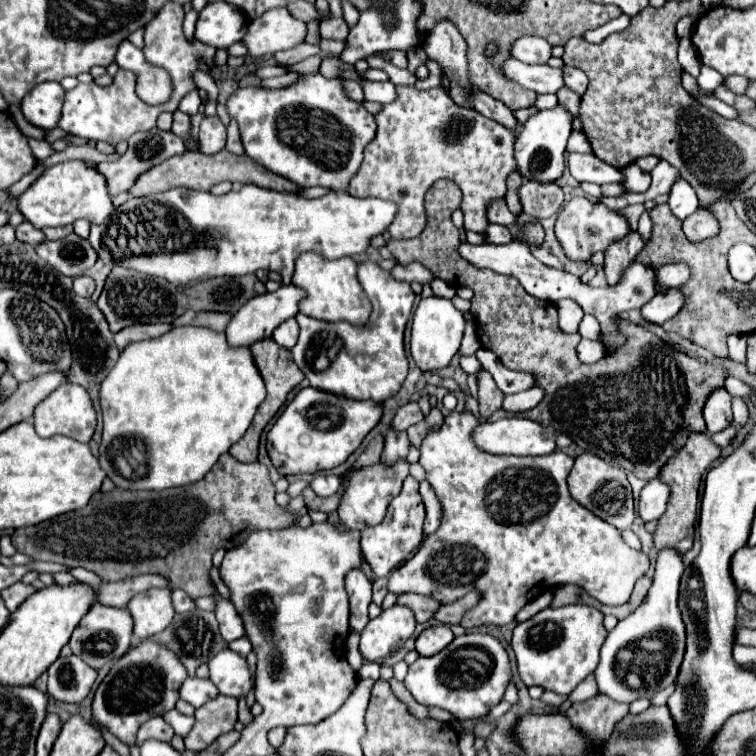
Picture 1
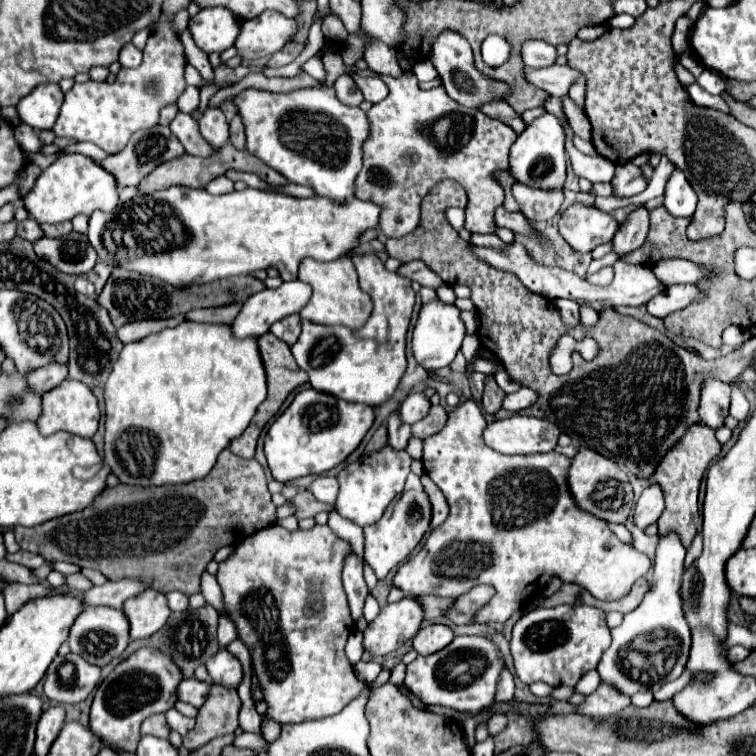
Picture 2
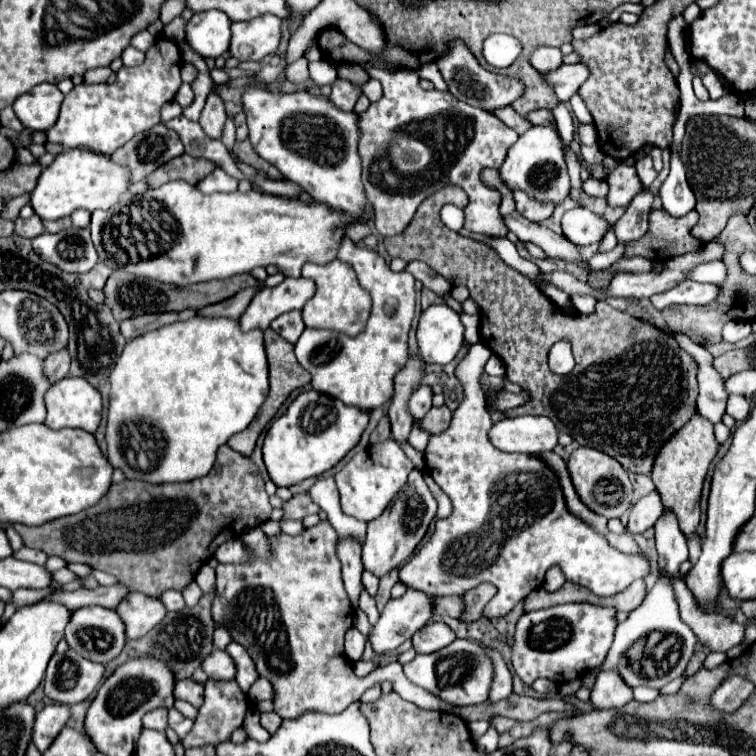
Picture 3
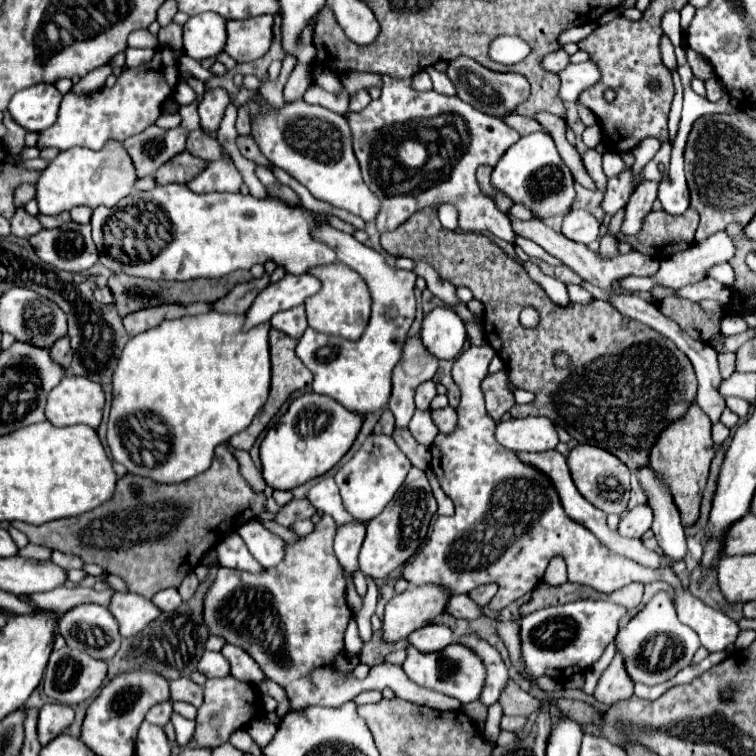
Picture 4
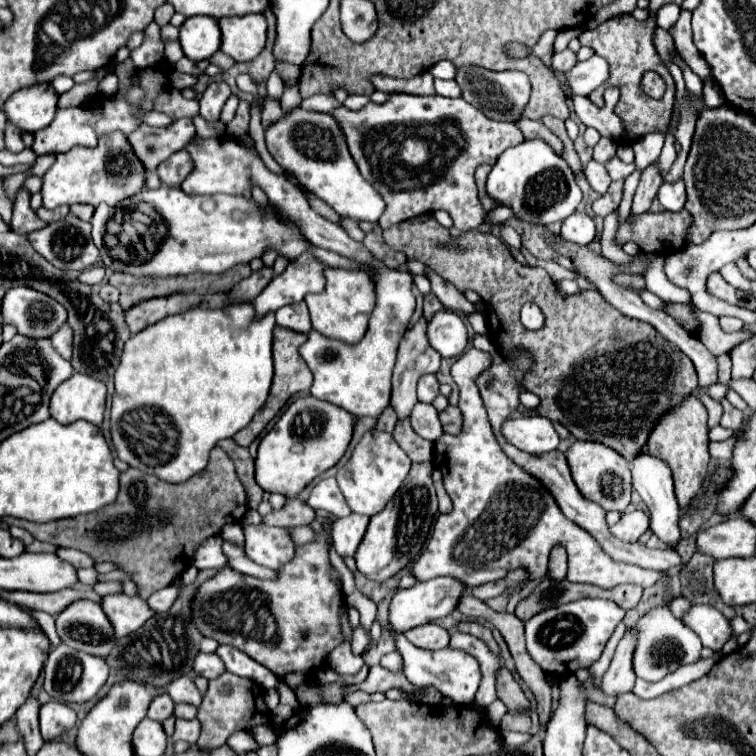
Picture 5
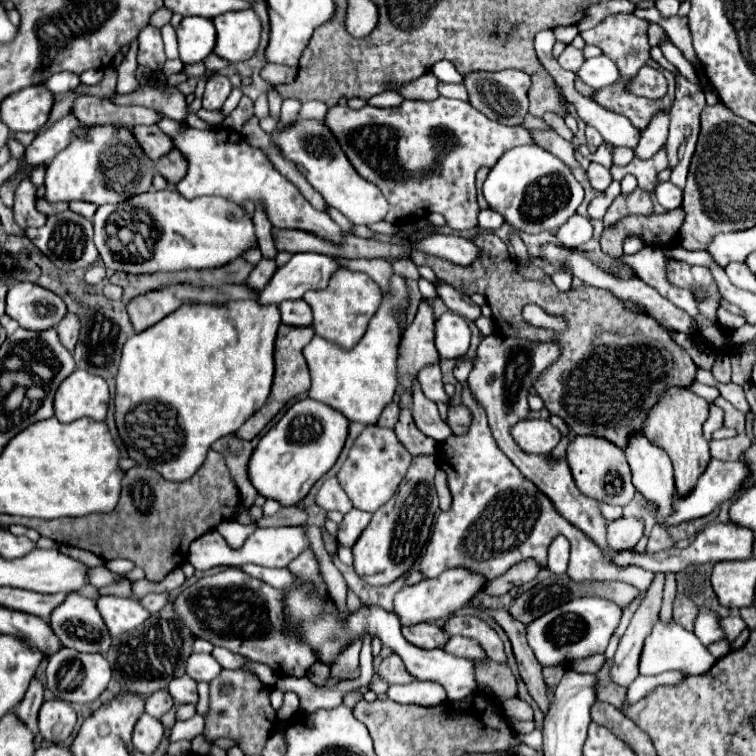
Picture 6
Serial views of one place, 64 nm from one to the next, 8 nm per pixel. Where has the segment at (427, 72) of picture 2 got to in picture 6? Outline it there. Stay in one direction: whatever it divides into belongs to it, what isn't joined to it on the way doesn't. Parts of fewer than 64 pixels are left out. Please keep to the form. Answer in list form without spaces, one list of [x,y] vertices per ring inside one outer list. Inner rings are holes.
[[[440,82],[440,94],[444,94],[446,98],[458,98],[458,100],[470,102],[468,92],[466,92],[466,88],[462,84],[442,84]]]

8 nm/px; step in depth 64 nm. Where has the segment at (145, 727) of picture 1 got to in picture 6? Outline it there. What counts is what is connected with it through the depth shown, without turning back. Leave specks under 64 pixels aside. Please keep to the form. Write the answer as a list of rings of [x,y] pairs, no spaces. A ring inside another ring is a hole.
[[[158,690],[154,692],[148,700],[146,700],[146,712],[154,718],[160,718],[164,712],[168,712],[174,706],[172,696],[166,690]]]

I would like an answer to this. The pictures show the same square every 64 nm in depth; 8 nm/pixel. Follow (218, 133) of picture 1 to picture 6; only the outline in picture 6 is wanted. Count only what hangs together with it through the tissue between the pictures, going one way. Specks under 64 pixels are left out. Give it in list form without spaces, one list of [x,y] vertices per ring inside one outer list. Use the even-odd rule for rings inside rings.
[[[212,74],[206,82],[206,90],[204,90],[204,98],[202,98],[202,106],[206,110],[220,110],[224,100],[228,98],[232,90],[232,84],[226,76],[222,74]]]

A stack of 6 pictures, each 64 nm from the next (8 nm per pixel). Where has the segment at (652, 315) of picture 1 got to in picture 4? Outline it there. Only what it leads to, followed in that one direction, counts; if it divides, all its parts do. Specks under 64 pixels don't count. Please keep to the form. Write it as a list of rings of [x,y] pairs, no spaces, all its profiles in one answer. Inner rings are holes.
[[[704,278],[696,286],[684,286],[684,288],[680,288],[678,296],[680,298],[688,298],[692,302],[698,302],[702,298],[710,298],[710,300],[718,300],[722,304],[730,304],[732,290],[728,286],[724,286],[722,282],[714,280],[714,278]]]

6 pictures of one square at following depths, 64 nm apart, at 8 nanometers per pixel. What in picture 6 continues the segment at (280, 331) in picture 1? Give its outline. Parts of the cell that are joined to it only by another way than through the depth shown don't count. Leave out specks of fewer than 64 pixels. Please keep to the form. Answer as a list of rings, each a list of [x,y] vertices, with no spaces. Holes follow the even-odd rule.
[[[286,300],[280,304],[282,322],[288,326],[310,326],[312,324],[312,308],[306,300]]]

